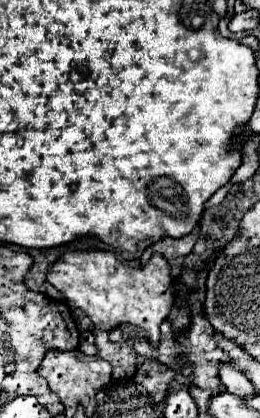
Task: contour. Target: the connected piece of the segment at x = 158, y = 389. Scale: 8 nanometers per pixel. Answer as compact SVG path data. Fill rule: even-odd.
M156 360L142 362L134 374L134 382L142 384L154 398L154 402L162 402L166 398L168 384L172 380L174 380L174 370Z

